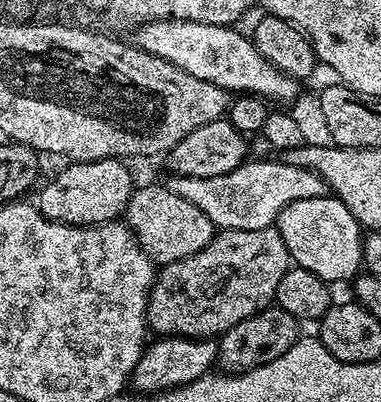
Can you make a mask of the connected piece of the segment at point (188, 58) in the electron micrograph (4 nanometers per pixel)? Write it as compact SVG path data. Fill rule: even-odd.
M149 21L138 26L139 48L149 51L154 57L165 59L181 71L189 75L197 75L197 79L205 79L205 83L213 83L227 90L228 94L256 93L259 97L268 97L271 101L291 101L299 93L300 82L283 73L274 63L269 62L259 53L252 38L245 32L238 33L238 28L229 25L206 25L196 21Z

